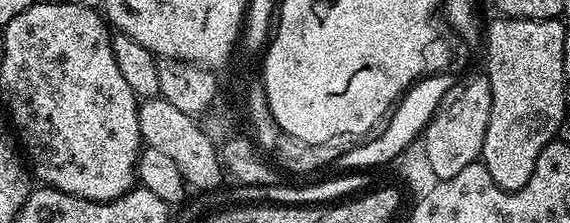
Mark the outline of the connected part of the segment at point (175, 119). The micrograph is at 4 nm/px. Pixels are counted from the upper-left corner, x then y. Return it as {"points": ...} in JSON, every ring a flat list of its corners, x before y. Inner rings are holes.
{"points":[[163,97,145,99,140,103,140,137,147,146,166,153,166,157,171,157,174,160,174,165,178,165,184,182,189,188,197,187,195,190,203,193,214,191,221,186,222,164,217,144,213,142,213,136,193,116,182,113,182,109,174,109,174,105,167,103]]}

